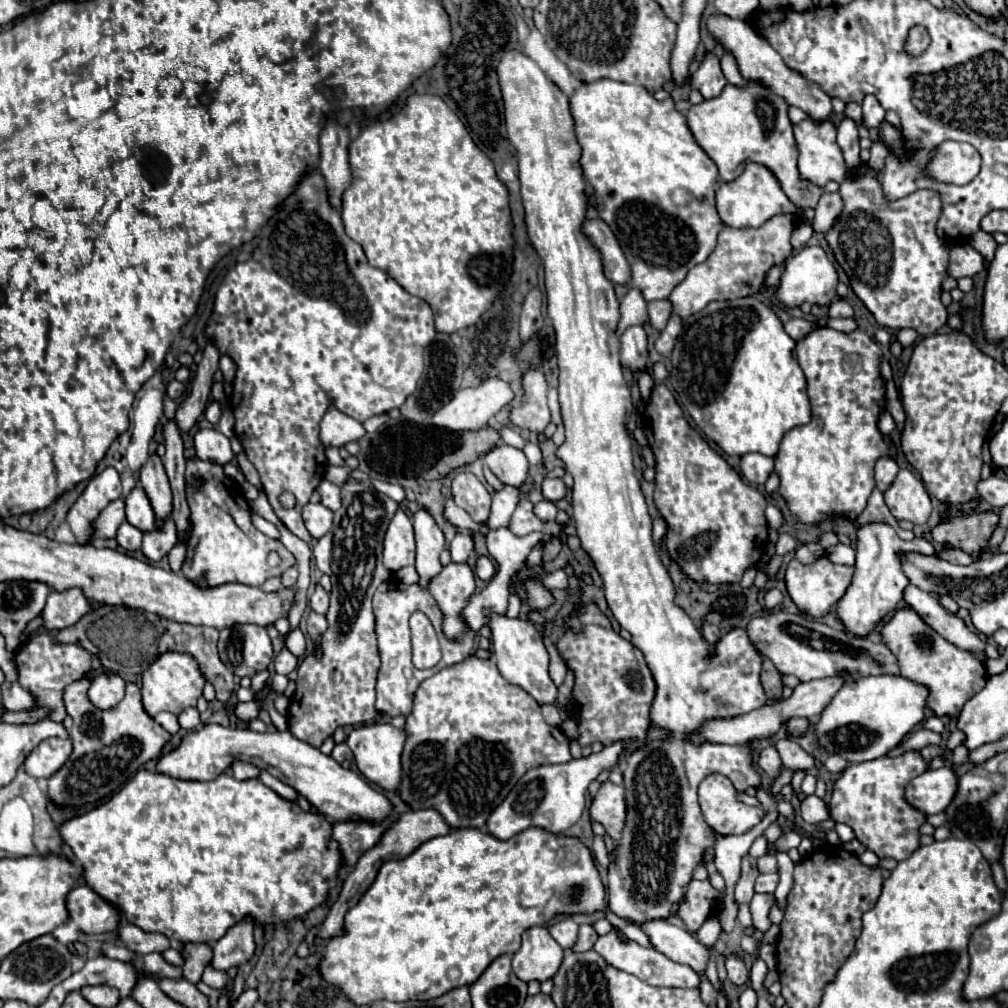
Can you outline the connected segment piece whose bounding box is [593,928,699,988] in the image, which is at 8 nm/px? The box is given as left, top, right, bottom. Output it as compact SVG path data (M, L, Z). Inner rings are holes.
M613 928L609 934L599 936L593 950L605 958L607 964L615 966L617 970L635 974L637 978L641 978L643 982L651 984L651 986L683 986L683 988L695 988L699 986L699 976L695 974L693 968L685 966L685 964L677 964L673 960L669 960L667 956L663 956L661 952L653 950L653 948L645 948L633 940L623 940L621 934L617 932L617 928Z

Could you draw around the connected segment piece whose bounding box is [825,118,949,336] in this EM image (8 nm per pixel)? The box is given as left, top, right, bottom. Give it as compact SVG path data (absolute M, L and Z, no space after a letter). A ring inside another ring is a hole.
M843 118L837 128L847 174L839 186L843 210L825 234L835 260L849 276L849 284L875 320L891 330L913 328L919 336L935 334L947 322L941 304L941 282L947 276L947 244L935 234L941 200L935 190L917 190L899 200L887 200L877 176L859 158L857 124ZM887 204L887 208L883 208Z

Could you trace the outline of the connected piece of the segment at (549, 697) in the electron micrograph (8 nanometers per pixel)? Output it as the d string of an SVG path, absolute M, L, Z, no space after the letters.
M491 616L491 646L493 646L493 656L497 662L497 668L501 676L523 688L527 694L531 694L537 704L555 704L557 700L557 686L549 676L549 652L543 644L543 636L537 630L537 626L523 622L519 618L507 618L507 616Z

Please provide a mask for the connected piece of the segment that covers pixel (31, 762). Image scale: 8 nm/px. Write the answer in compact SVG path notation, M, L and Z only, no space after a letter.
M47 738L25 760L25 772L33 778L49 778L71 754L71 740Z

